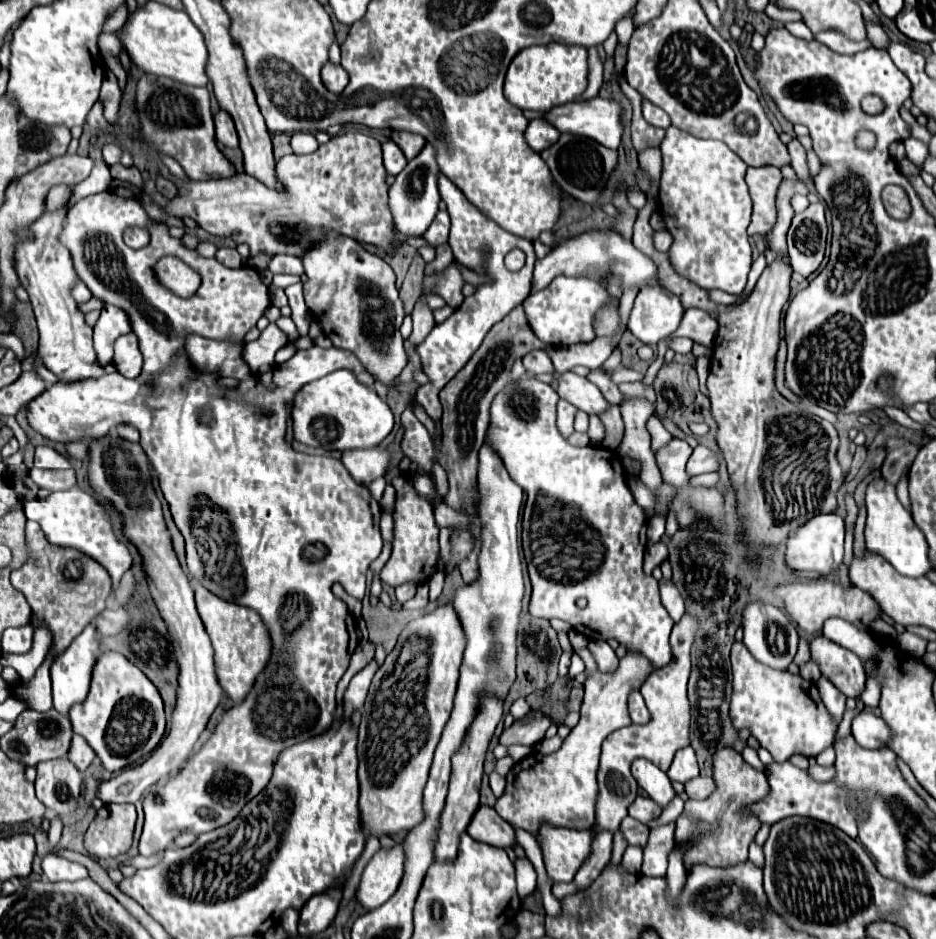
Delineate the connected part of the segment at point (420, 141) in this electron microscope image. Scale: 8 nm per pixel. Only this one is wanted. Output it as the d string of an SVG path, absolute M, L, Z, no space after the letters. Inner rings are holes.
M393 130L391 132L391 140L405 152L407 160L415 158L419 154L419 150L425 146L425 138L421 134L413 134L413 132L405 132L405 130Z

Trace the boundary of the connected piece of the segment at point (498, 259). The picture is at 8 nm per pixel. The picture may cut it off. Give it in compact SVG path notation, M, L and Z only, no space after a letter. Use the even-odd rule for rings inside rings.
M443 174L439 176L439 192L451 214L449 246L453 250L455 260L459 260L461 264L465 264L469 270L477 272L479 276L485 276L489 282L475 286L475 292L467 296L465 302L443 324L437 324L419 346L423 372L429 376L429 384L419 386L417 402L425 408L425 412L431 418L441 418L441 404L439 404L437 394L443 388L443 384L447 384L461 370L461 366L467 364L473 352L481 346L481 340L489 332L489 328L497 324L499 320L503 320L515 306L519 306L531 294L533 266L537 260L531 240L519 238L499 228L495 222L491 222L491 218L487 218L479 208L475 208L463 196L463 192L453 182L449 182L449 178ZM513 248L521 248L527 256L527 262L519 272L509 272L503 264L505 254Z

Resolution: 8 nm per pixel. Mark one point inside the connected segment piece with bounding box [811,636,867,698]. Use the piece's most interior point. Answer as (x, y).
(845, 669)

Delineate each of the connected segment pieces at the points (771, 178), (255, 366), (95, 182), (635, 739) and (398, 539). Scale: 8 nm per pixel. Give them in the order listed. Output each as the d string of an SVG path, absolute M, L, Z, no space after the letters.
M759 166L759 168L747 168L745 182L751 190L753 200L753 216L747 232L753 234L767 234L771 230L771 224L775 224L775 194L779 188L779 182L783 180L779 168L775 166Z
M269 324L255 342L246 343L243 348L243 360L253 374L263 374L274 368L275 352L289 342L289 336L279 330L275 324Z
M91 148L89 156L95 158L95 162L99 162L99 166L95 166L95 170L89 174L89 178L85 178L83 182L79 182L79 184L73 188L71 198L69 198L71 204L75 204L77 200L81 200L81 198L85 198L85 196L89 196L89 194L107 190L107 188L111 186L111 182L113 182L111 174L109 174L109 168L105 166L105 162L103 162L103 158L101 158L101 150L99 150L99 148Z
M685 612L685 616L673 626L673 632L671 632L671 652L673 652L671 662L655 670L641 686L641 694L651 712L651 720L643 726L631 724L627 728L615 730L603 742L601 766L597 774L599 796L595 804L595 826L593 826L595 830L605 830L605 832L619 830L621 820L627 816L627 806L637 798L639 786L631 774L631 764L637 758L647 758L649 762L663 766L663 772L667 772L675 758L675 752L689 744L691 706L687 700L687 680L691 674L691 646L695 642L699 628L701 628L699 618Z
M399 476L391 482L397 490L397 500L395 500L395 514L393 514L393 520L395 520L395 540L393 540L393 552L391 552L391 558L387 560L387 564L383 566L381 570L381 580L389 586L399 586L399 584L405 584L405 582L427 582L431 578L431 574L435 572L435 560L437 560L437 552L439 552L439 528L435 524L435 518L433 518L433 508L431 504L421 498L409 478L405 476Z

